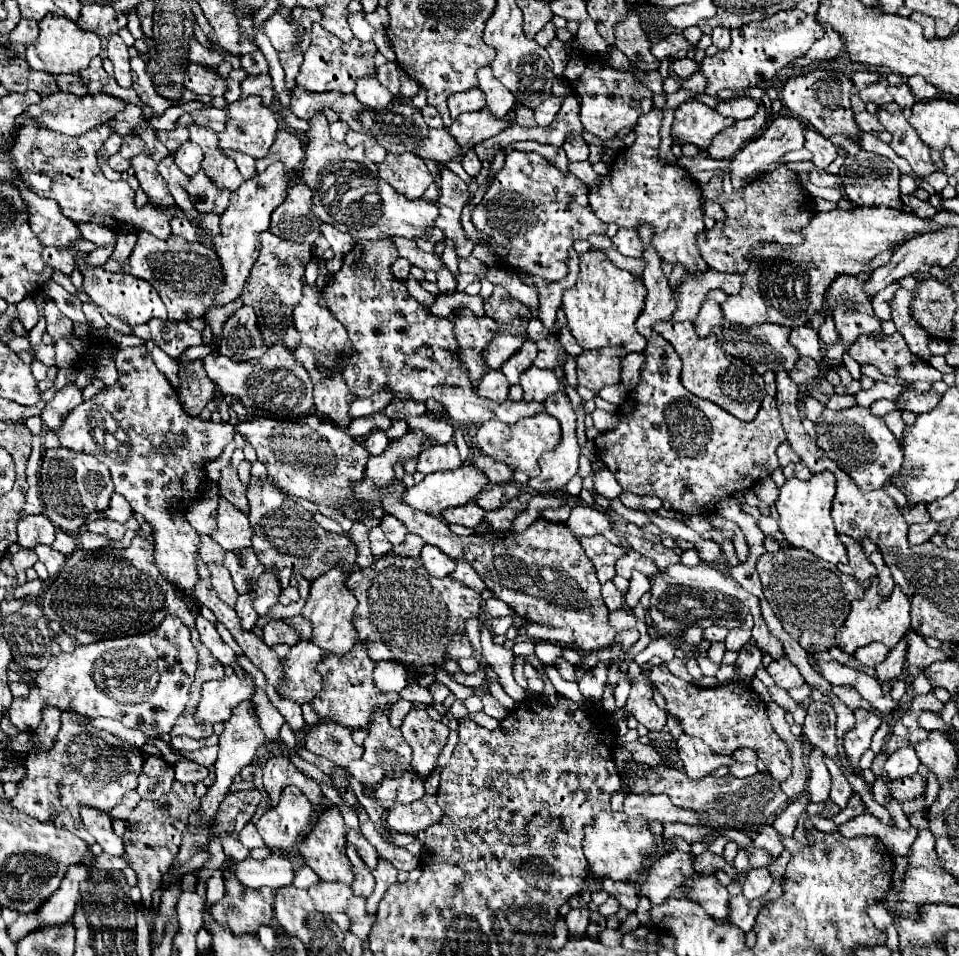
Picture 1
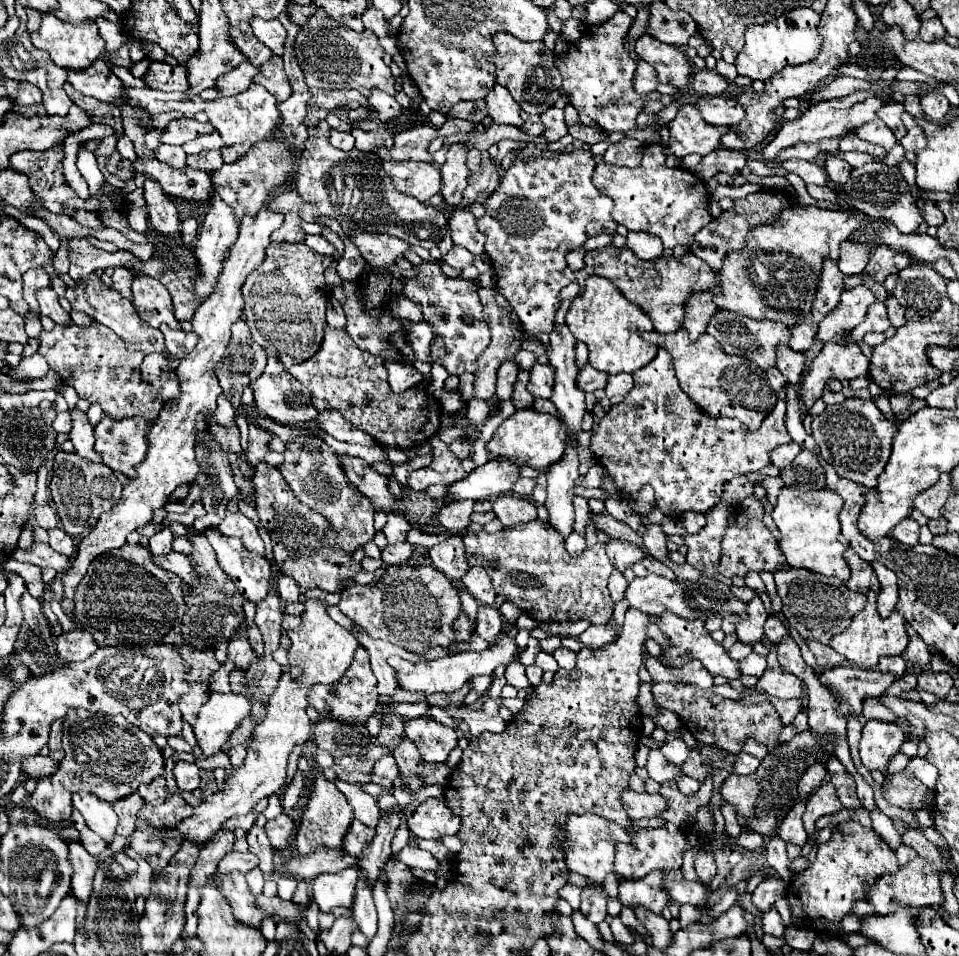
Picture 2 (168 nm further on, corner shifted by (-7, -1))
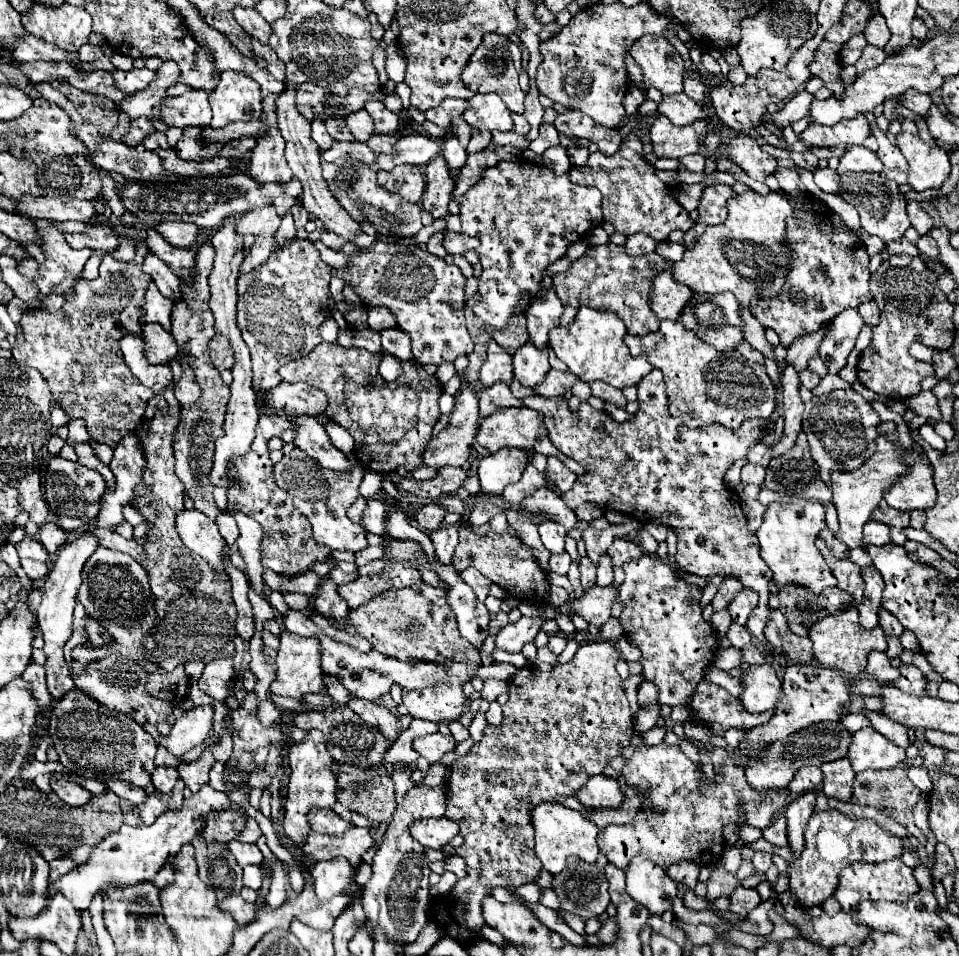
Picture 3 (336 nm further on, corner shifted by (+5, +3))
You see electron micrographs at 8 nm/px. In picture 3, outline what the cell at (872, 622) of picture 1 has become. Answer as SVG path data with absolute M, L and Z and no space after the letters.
M848 605L838 615L830 615L828 619L820 619L818 623L814 623L814 627L810 629L810 639L814 641L814 657L822 667L840 669L850 675L858 675L866 669L866 657L872 649L886 651L888 645L888 641L884 639L884 629L880 625L870 631L862 631L856 605Z

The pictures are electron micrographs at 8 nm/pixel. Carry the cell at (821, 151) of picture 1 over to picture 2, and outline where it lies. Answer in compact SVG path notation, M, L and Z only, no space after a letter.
M828 155L828 157L826 157L824 169L826 169L826 173L828 173L828 181L830 181L832 185L836 185L836 187L842 187L842 185L850 179L850 171L852 171L852 167L850 167L846 161L838 159L836 155Z

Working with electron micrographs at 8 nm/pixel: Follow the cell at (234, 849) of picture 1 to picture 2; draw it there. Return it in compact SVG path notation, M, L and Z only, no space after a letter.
M252 869L250 873L246 873L246 881L248 881L248 889L254 893L254 895L260 895L262 893L262 887L264 887L264 877L260 873L260 869Z

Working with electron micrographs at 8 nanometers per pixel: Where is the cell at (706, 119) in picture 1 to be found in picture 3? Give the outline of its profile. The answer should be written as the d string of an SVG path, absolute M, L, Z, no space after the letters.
M658 115L650 127L650 139L658 157L680 159L688 153L700 153L704 137L710 133L708 121L696 121L692 125L672 125L670 119Z

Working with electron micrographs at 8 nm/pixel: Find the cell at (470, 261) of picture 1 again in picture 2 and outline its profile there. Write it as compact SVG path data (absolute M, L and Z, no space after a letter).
M454 245L454 247L444 255L442 261L448 263L450 267L454 267L454 269L466 269L466 267L474 265L474 255L468 253L468 249Z

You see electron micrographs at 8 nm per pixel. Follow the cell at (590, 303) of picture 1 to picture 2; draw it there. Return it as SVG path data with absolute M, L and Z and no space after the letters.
M598 275L586 279L584 295L576 297L566 313L566 325L576 341L588 345L588 363L608 375L622 371L634 373L646 367L658 353L656 345L650 345L640 337L644 331L652 331L652 321L644 315L644 311L640 311L640 307L626 303L626 299L608 283L608 279L598 279Z

